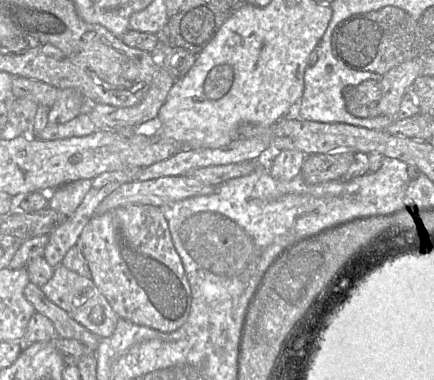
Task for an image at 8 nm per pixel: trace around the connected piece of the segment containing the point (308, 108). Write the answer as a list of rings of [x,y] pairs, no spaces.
[[[319,47],[319,64],[308,66],[304,73],[304,92],[300,99],[299,118],[304,121],[315,121],[321,123],[345,123],[356,127],[363,127],[371,130],[385,130],[396,118],[377,116],[372,118],[358,118],[347,111],[346,102],[342,95],[342,89],[347,85],[357,86],[366,80],[381,80],[381,75],[370,71],[354,71],[343,64],[332,59],[332,68],[328,67],[328,80],[323,77],[322,52]]]

